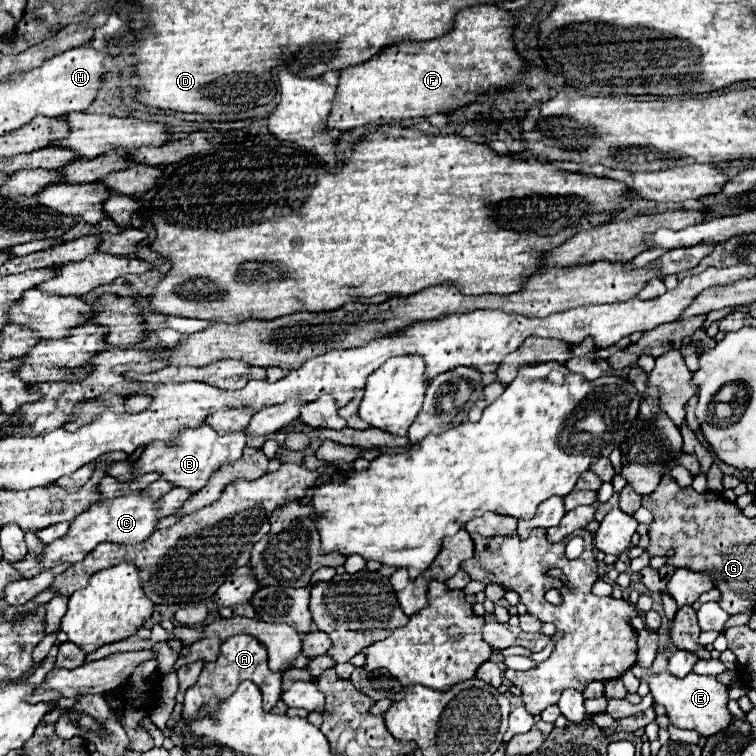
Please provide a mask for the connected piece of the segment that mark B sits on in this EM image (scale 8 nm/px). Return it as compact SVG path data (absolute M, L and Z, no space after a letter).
M202 424L198 428L188 428L180 432L176 446L148 446L142 456L134 462L134 474L132 480L138 480L140 476L148 472L160 474L162 480L170 482L172 486L186 488L188 492L196 494L208 478L224 464L232 464L242 456L242 450L246 446L244 432L228 432L220 436L212 426Z

